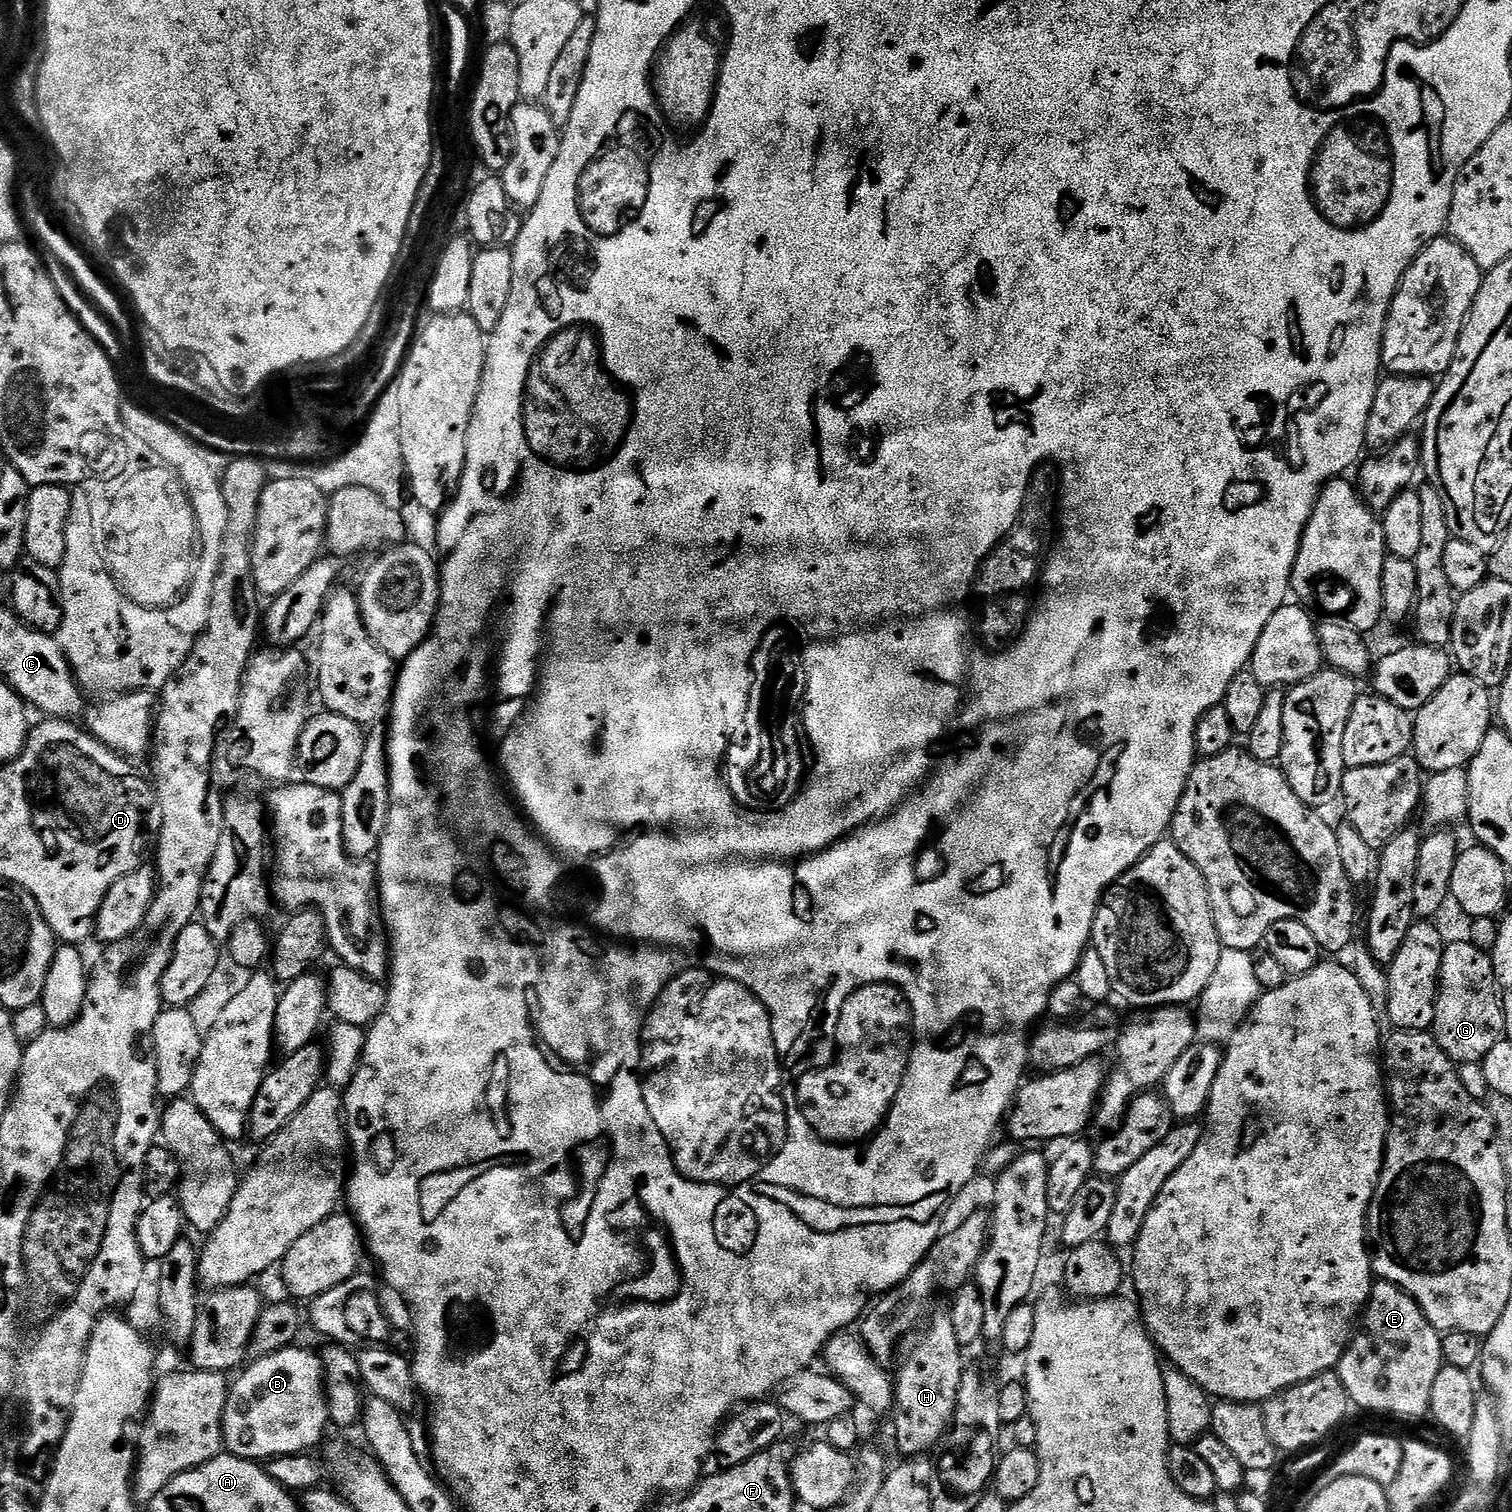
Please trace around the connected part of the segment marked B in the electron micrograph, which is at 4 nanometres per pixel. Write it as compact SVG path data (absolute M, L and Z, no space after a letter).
M293 1346L283 1348L266 1358L252 1360L249 1368L231 1381L224 1407L223 1447L231 1455L244 1460L267 1462L274 1456L298 1456L312 1450L325 1439L324 1427L329 1427L328 1398L324 1387L324 1370L319 1355L314 1351Z

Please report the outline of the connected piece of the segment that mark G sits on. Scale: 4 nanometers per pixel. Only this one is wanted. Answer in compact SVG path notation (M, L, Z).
M1458 942L1445 947L1440 971L1440 992L1436 996L1436 1013L1430 1031L1436 1037L1438 1046L1442 1046L1445 1054L1457 1065L1481 1063L1486 1054L1490 1054L1494 1042L1505 1039L1504 1002L1502 989L1496 979L1496 968L1492 965L1491 955L1483 952L1477 944Z

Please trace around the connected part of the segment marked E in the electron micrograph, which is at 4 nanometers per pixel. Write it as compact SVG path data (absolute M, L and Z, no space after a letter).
M1385 1280L1373 1283L1362 1324L1363 1320L1364 1329L1351 1337L1338 1365L1338 1375L1348 1391L1349 1401L1372 1412L1427 1417L1434 1378L1445 1367L1441 1333L1422 1314L1410 1294Z

